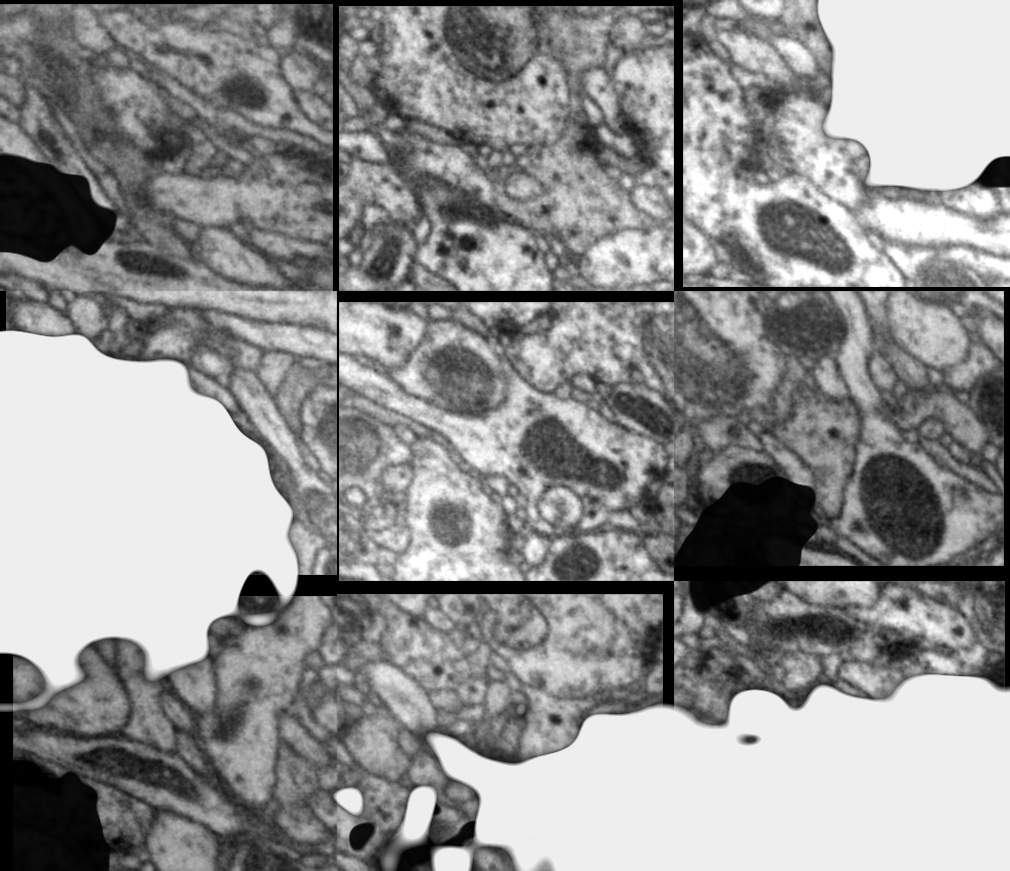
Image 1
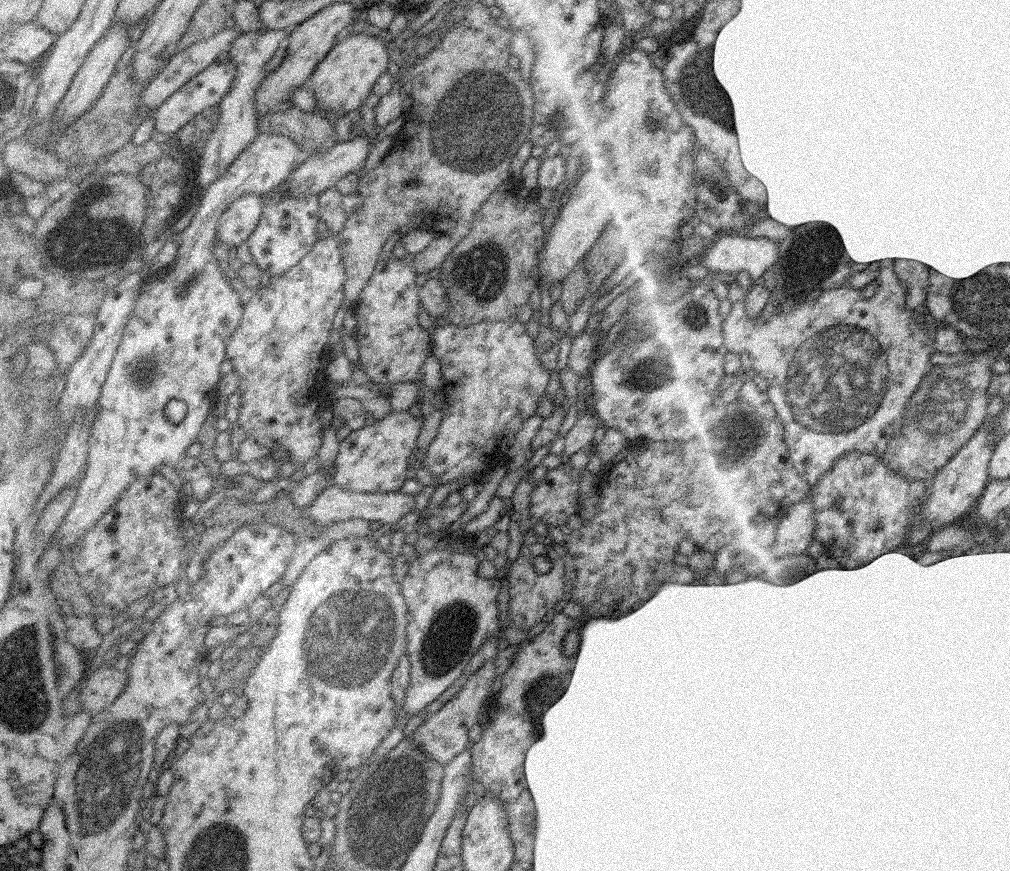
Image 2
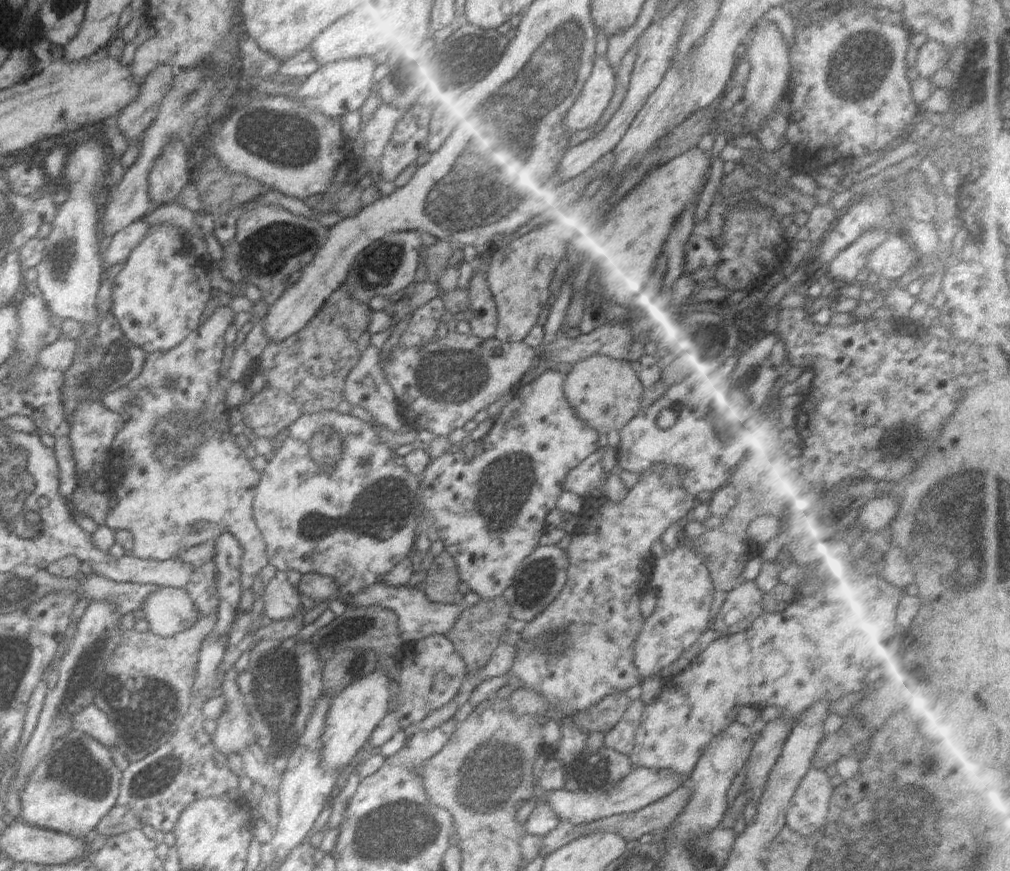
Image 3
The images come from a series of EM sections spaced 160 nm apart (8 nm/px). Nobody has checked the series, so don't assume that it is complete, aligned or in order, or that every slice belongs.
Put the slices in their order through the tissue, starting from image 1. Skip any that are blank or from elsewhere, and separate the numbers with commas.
1, 3, 2

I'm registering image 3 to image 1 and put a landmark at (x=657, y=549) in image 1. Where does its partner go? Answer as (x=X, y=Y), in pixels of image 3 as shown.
(x=396, y=583)

